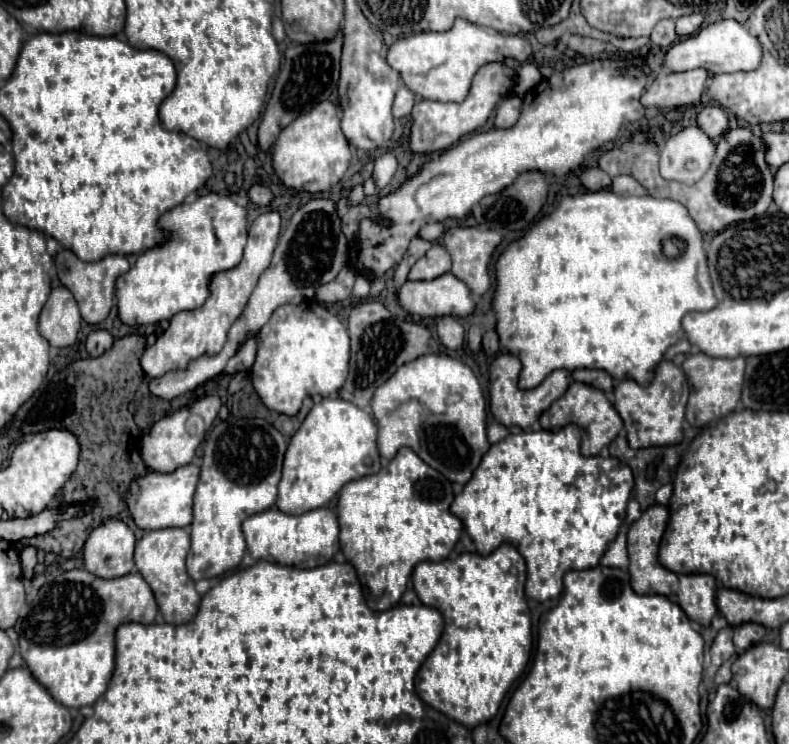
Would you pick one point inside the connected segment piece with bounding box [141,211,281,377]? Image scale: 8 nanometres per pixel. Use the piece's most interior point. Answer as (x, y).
(191, 334)

